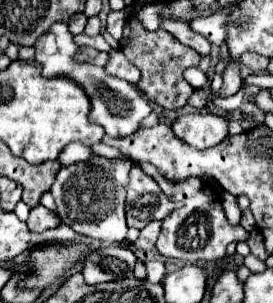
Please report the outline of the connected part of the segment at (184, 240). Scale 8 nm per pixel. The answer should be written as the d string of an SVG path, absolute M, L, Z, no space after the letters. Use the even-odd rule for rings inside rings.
M139 162L139 168L143 172L147 172L159 184L159 188L165 192L165 196L169 200L183 202L183 206L173 210L161 224L157 250L163 256L177 258L177 260L183 260L187 264L195 264L197 260L221 260L227 254L227 244L247 240L247 232L241 226L233 228L233 226L229 226L229 222L225 222L225 212L223 212L223 206L221 206L221 198L207 182L185 180L185 182L179 182L179 184L171 184L157 172L157 168L153 164Z

